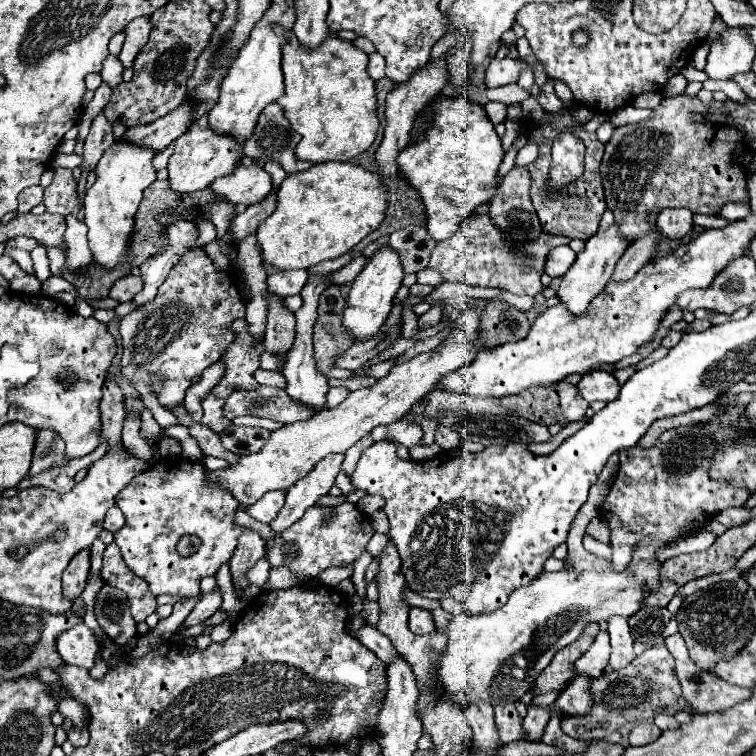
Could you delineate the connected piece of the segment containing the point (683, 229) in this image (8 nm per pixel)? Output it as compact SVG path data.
M666 208L658 214L660 234L670 240L682 240L694 226L692 212L686 208Z

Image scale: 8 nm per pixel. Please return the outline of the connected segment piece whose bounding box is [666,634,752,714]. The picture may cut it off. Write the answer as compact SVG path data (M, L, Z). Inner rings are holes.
M680 634L668 636L668 638L666 638L666 646L668 646L668 650L672 652L672 656L674 656L674 660L676 660L676 674L678 674L678 678L680 678L684 698L692 704L692 708L694 708L696 712L708 714L708 712L728 710L728 708L732 708L734 704L738 704L738 702L742 702L742 700L748 700L748 696L752 696L752 690L750 690L750 688L740 688L740 686L728 684L728 682L720 680L718 676L700 670L700 668L690 660L688 650L686 650L686 644L684 644L684 640L682 640Z

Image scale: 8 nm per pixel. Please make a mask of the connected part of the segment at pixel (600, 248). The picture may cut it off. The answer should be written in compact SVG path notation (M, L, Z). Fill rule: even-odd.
M612 224L606 232L598 232L596 236L592 236L586 242L586 248L576 256L576 262L562 276L562 282L558 288L558 298L568 308L568 312L572 312L572 316L580 316L580 312L584 312L588 308L592 298L604 290L604 284L610 280L610 274L612 274L616 262L622 258L626 248L628 248L628 242L618 234L616 224Z

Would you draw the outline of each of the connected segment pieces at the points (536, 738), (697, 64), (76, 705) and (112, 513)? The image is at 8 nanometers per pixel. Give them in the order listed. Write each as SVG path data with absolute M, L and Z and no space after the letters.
M528 706L528 714L524 718L524 732L528 732L528 736L524 736L524 740L532 740L532 742L540 742L544 728L550 720L550 708L540 708L540 706Z
M706 44L706 46L696 48L696 50L694 50L694 54L692 54L692 58L690 58L690 64L692 64L696 70L704 70L706 54L708 54L708 44Z
M64 698L64 700L60 702L58 710L60 710L60 714L62 714L66 720L70 720L74 726L86 727L88 725L88 710L86 710L80 702Z
M112 506L108 512L106 512L106 518L104 518L104 528L110 530L110 532L118 532L122 526L124 526L124 514L118 506Z

